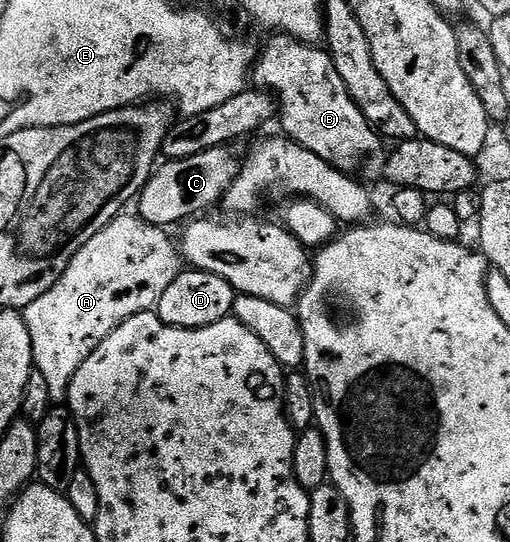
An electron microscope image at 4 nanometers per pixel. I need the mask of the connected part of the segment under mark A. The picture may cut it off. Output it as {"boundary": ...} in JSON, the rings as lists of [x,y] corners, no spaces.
{"boundary":[[[118,215],[103,231],[87,239],[60,279],[23,311],[31,335],[33,368],[47,382],[50,402],[64,402],[69,395],[69,380],[79,371],[83,359],[119,323],[150,312],[183,271],[182,254],[162,226],[148,225],[137,215],[125,216]]]}

